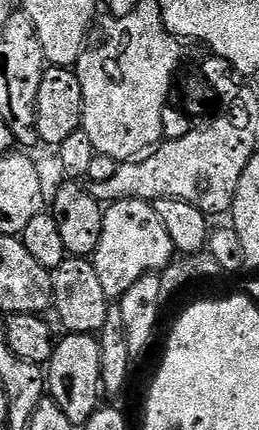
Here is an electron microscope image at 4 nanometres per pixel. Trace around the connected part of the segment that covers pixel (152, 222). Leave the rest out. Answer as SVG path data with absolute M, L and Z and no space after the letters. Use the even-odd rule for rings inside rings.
M135 198L112 202L103 209L102 219L104 228L100 232L100 244L96 244L92 261L96 277L112 300L121 300L124 292L128 292L128 288L132 288L140 276L158 274L174 261L176 251L172 236L168 236L168 228L164 228L151 203Z

